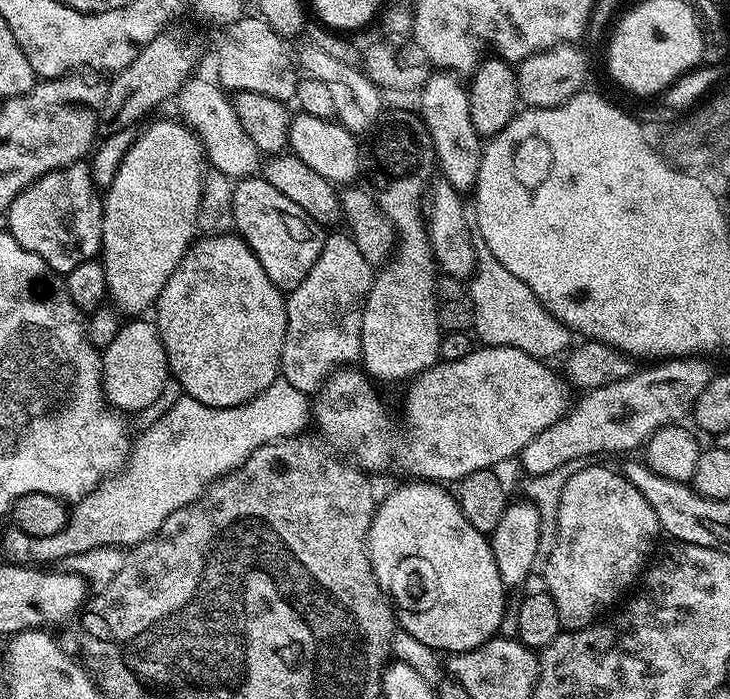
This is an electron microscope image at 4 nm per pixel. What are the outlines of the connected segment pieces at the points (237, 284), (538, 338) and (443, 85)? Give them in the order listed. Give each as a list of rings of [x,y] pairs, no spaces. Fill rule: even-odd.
[[[204,234],[193,242],[188,247],[188,253],[184,255],[182,262],[174,270],[174,274],[170,274],[162,294],[156,299],[155,312],[154,323],[164,343],[171,379],[179,382],[183,395],[194,398],[206,406],[236,408],[240,404],[246,403],[247,400],[253,400],[258,393],[266,390],[266,386],[270,386],[277,380],[280,372],[280,355],[286,338],[286,296],[278,285],[268,277],[266,270],[262,270],[262,262],[258,262],[258,258],[250,250],[248,243],[245,240],[241,240],[239,235],[209,236]]]
[[[473,227],[472,241],[476,251],[476,270],[470,281],[470,291],[474,306],[474,332],[478,340],[480,335],[479,343],[484,346],[510,346],[534,357],[541,355],[540,344],[571,345],[574,336],[570,329],[546,310],[522,278],[514,278],[514,274],[510,274],[510,270],[506,270],[494,254],[490,254],[490,246],[486,246],[482,230]]]
[[[443,70],[433,71],[418,93],[420,99],[418,116],[424,121],[428,137],[432,140],[439,175],[446,182],[450,182],[450,186],[454,186],[456,192],[468,194],[475,189],[484,150],[482,137],[474,130],[474,122],[470,122],[467,87],[456,80],[459,79],[453,73]]]

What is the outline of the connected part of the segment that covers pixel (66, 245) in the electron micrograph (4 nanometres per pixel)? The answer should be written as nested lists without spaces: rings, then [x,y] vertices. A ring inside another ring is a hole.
[[[84,162],[54,170],[24,188],[8,208],[6,219],[6,231],[26,250],[38,254],[56,274],[74,270],[74,266],[93,259],[102,248],[102,192],[92,180],[91,167]]]

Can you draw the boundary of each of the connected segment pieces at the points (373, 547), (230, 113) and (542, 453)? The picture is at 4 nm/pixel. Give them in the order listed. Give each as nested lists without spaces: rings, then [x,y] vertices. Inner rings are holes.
[[[408,482],[412,484],[404,484],[401,488],[396,488],[389,494],[385,500],[379,501],[376,515],[372,517],[372,525],[368,531],[368,553],[372,559],[372,569],[376,575],[377,582],[384,589],[389,601],[394,605],[394,616],[398,621],[399,627],[403,631],[408,632],[418,642],[422,642],[426,647],[430,647],[437,653],[455,654],[457,652],[469,652],[478,646],[482,646],[486,641],[493,639],[499,633],[500,624],[506,613],[504,607],[504,595],[506,589],[502,578],[498,574],[498,566],[494,562],[494,554],[492,553],[492,545],[489,537],[485,533],[474,530],[474,526],[470,526],[470,522],[466,520],[466,514],[462,514],[457,497],[452,496],[448,492],[443,492],[441,485],[436,482]]]
[[[215,79],[187,80],[178,93],[179,100],[179,115],[183,123],[203,140],[207,159],[215,171],[233,178],[247,178],[261,171],[262,153],[250,140],[250,134],[246,134],[246,130],[242,128],[238,114],[232,109],[231,99]]]
[[[700,356],[668,358],[657,363],[660,364],[657,368],[644,368],[641,372],[640,369],[633,371],[632,376],[622,378],[622,382],[585,391],[580,405],[578,402],[571,414],[563,416],[554,426],[546,426],[546,430],[542,430],[538,438],[527,444],[520,452],[518,463],[525,468],[528,476],[541,476],[550,474],[567,464],[575,465],[577,462],[587,461],[584,460],[587,456],[596,456],[599,452],[628,452],[631,448],[639,449],[647,445],[649,438],[658,429],[666,427],[667,424],[679,424],[691,413],[698,394],[706,390],[714,375],[714,369],[708,360],[711,359]]]

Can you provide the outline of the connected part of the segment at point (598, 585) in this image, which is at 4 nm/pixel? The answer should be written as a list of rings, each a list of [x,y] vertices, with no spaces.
[[[588,466],[573,471],[562,490],[556,545],[542,566],[543,587],[554,598],[560,623],[568,630],[588,627],[603,608],[610,607],[632,583],[637,583],[640,551],[658,533],[650,502],[623,474],[608,468],[584,467]]]

